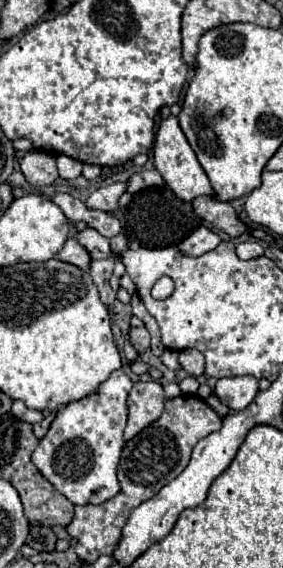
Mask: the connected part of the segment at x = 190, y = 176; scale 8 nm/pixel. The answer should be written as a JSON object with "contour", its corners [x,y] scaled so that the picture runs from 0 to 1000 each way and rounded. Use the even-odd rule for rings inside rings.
{"contour":[[[597,202],[590,210],[576,210],[562,217],[562,227],[555,227],[555,238],[548,238],[548,252],[541,252],[541,280],[548,280],[548,294],[569,305],[576,319],[604,329],[604,336],[633,350],[675,354],[696,343],[739,343],[739,347],[753,343],[746,322],[739,322],[717,294],[703,290],[703,283],[689,276],[689,266],[661,252],[661,241],[647,238],[647,231],[640,231],[633,213],[625,213],[618,202]]]}

